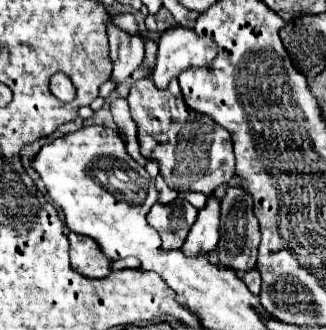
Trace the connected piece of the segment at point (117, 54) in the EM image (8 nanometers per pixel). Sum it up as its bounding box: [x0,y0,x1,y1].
[108,27,144,83]

